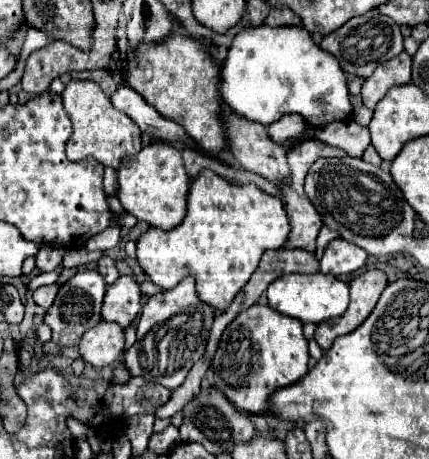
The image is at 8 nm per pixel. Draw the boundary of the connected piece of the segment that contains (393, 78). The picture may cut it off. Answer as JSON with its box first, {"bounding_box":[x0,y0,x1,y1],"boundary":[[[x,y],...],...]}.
{"bounding_box":[362,51,412,109],"boundary":[[[402,51],[386,63],[380,63],[372,77],[368,77],[362,85],[362,99],[368,109],[374,109],[376,103],[386,95],[386,91],[394,85],[406,85],[410,81],[410,63],[412,57]]]}

